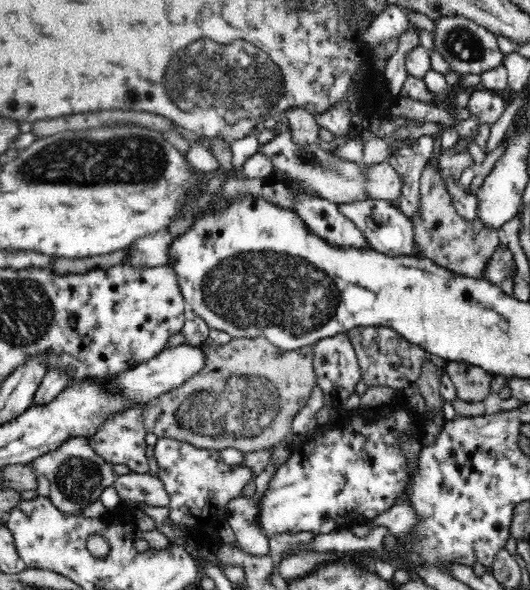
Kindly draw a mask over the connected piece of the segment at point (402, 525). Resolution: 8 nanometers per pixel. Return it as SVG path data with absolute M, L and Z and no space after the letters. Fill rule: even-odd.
M408 490L406 498L398 500L398 504L394 508L386 510L372 522L374 522L374 526L384 526L392 536L404 536L412 526L416 526L418 518L410 506L410 490Z

